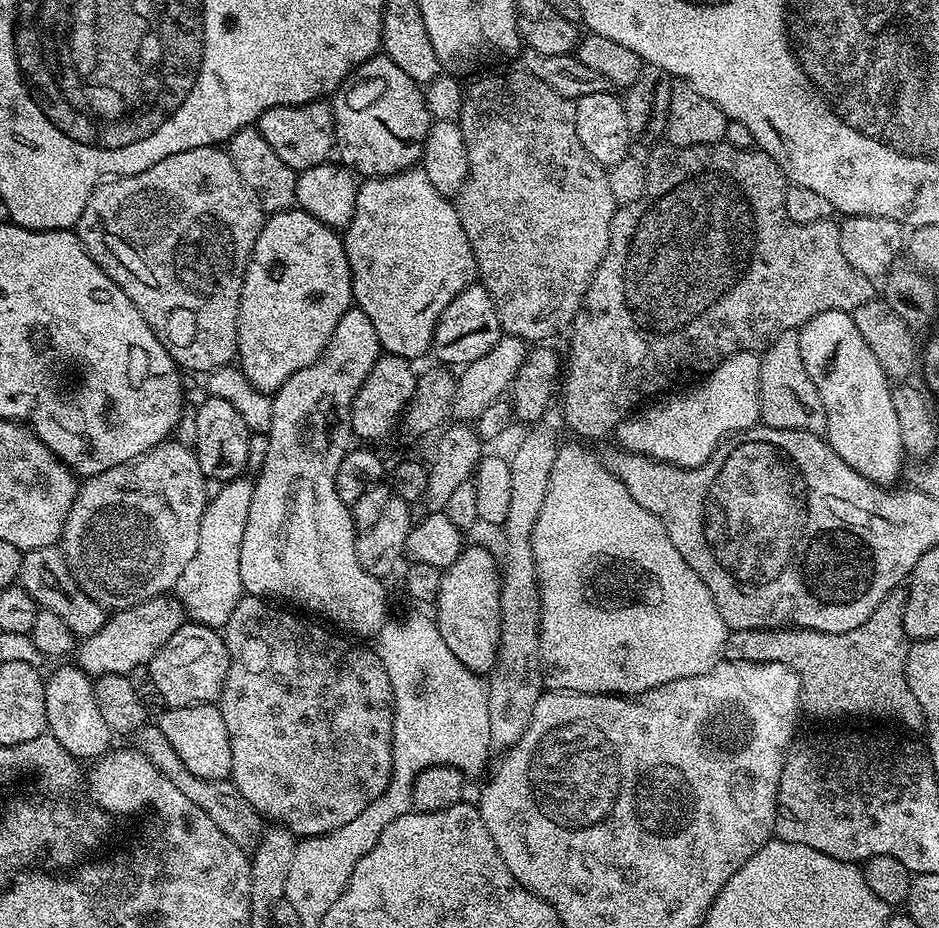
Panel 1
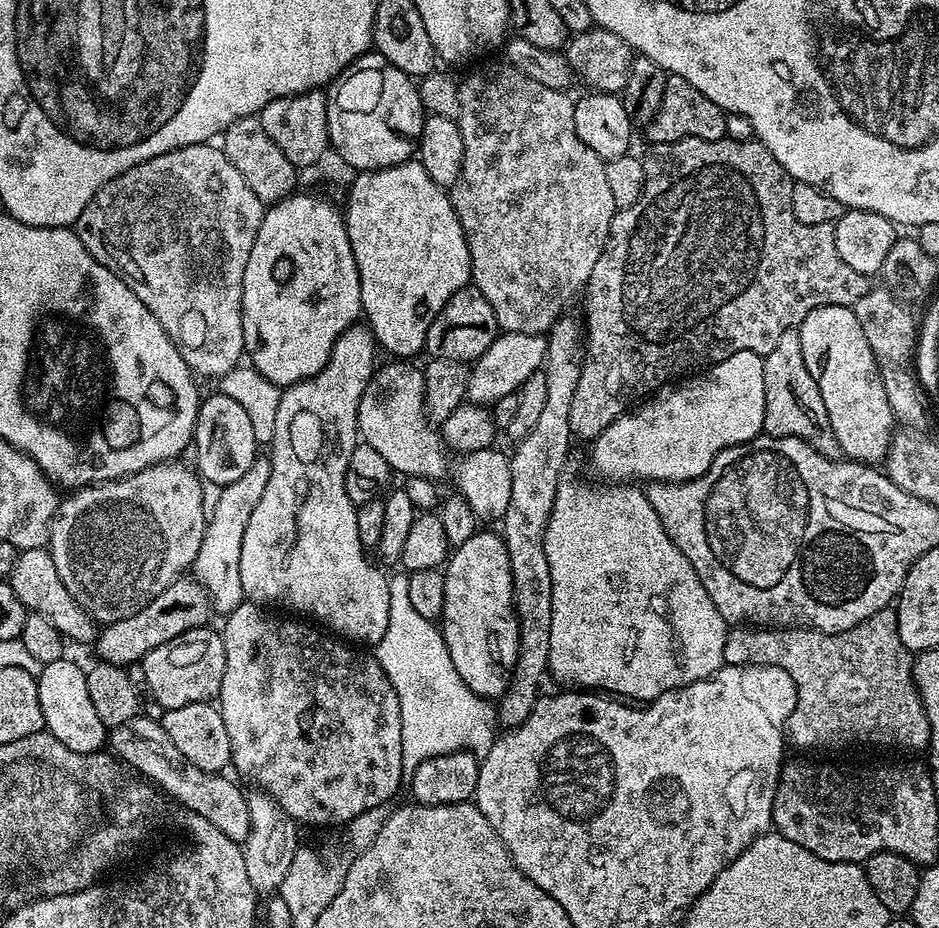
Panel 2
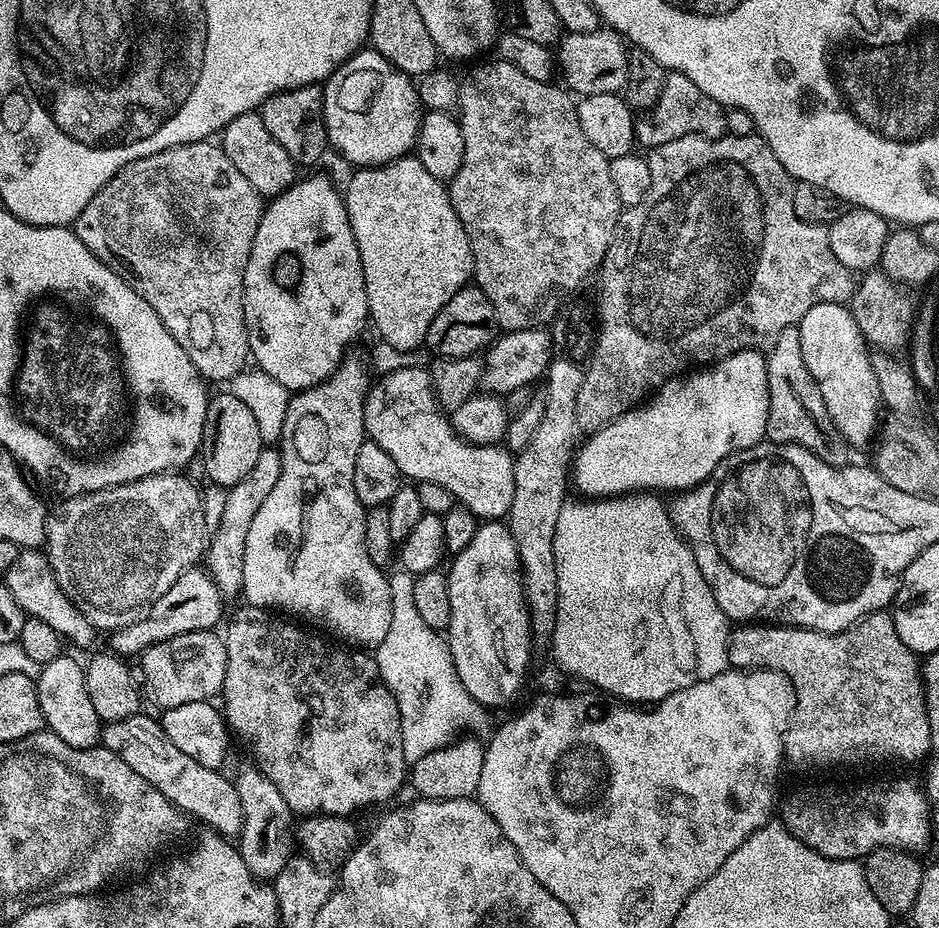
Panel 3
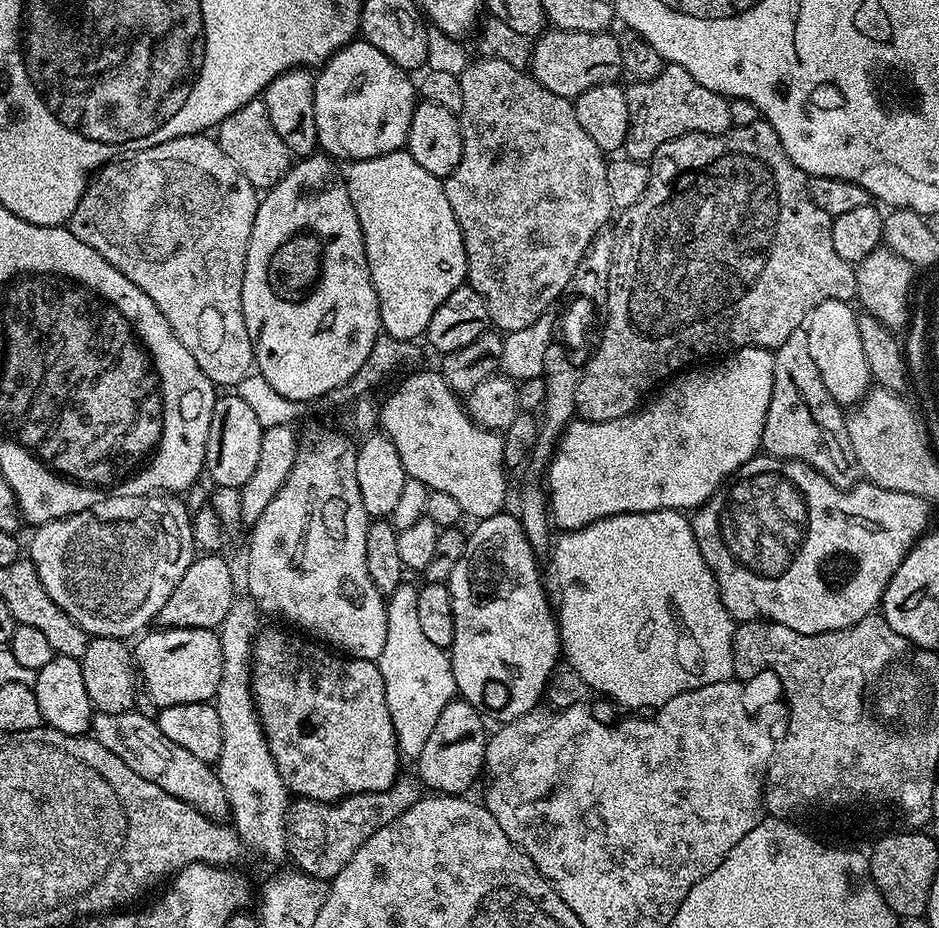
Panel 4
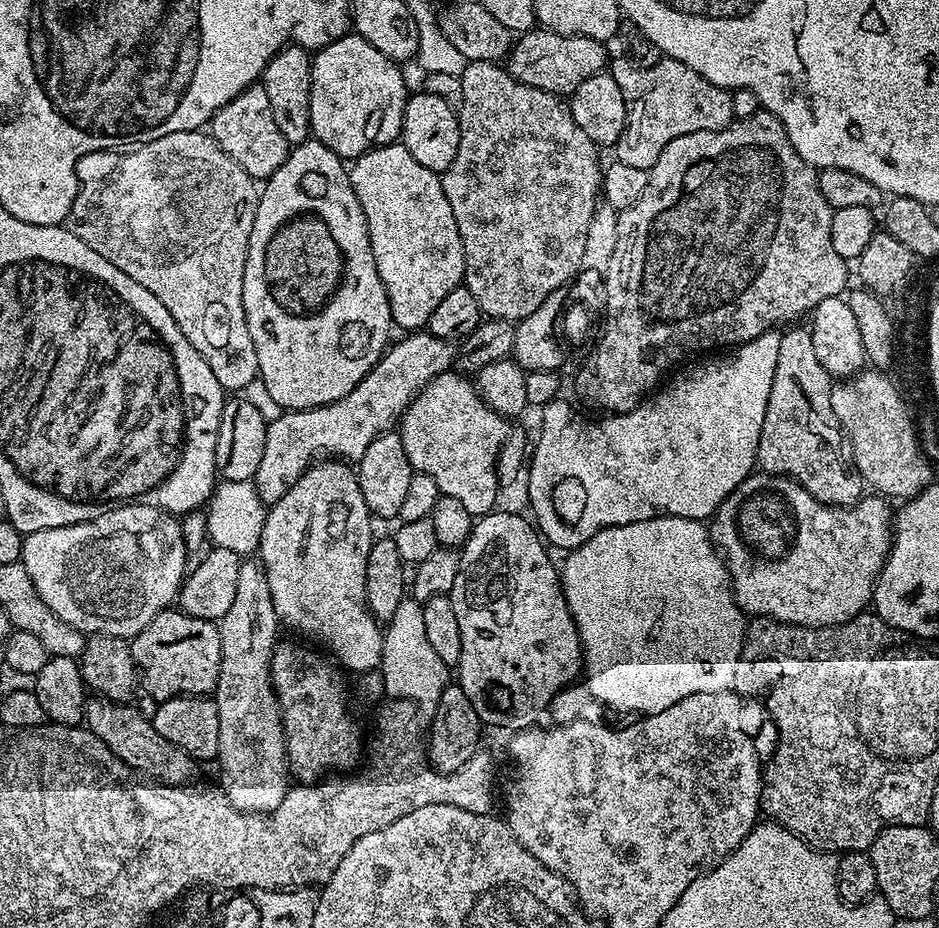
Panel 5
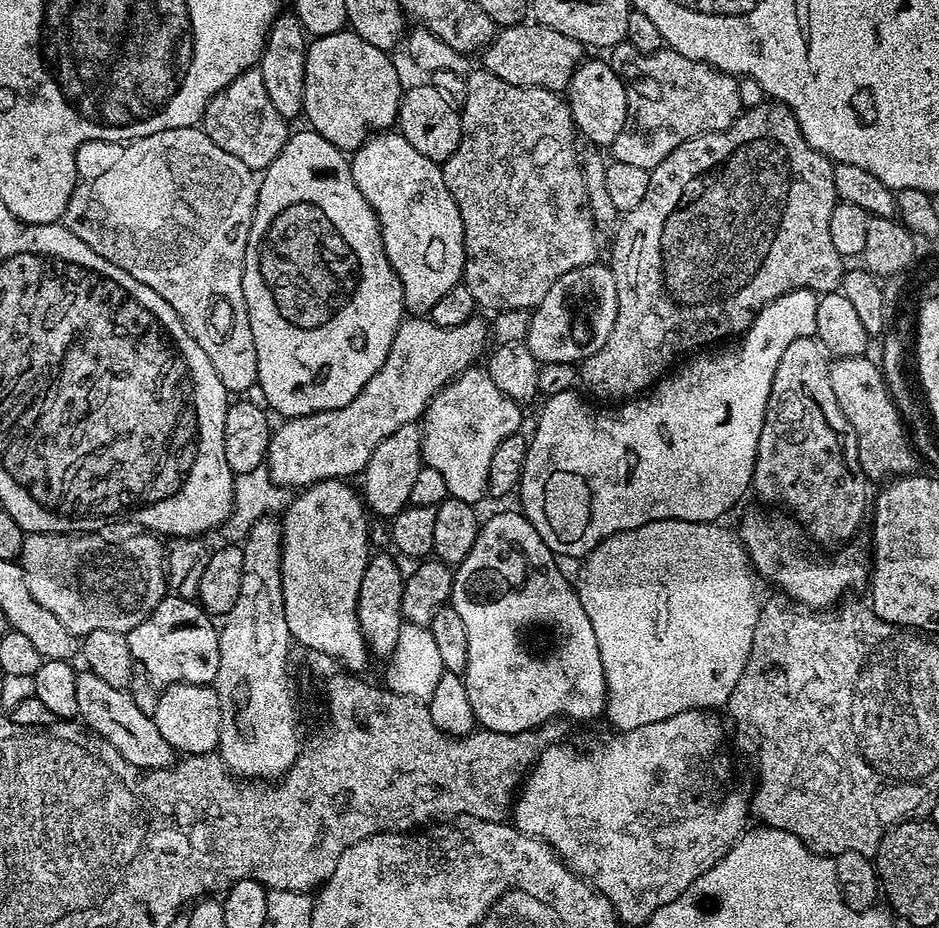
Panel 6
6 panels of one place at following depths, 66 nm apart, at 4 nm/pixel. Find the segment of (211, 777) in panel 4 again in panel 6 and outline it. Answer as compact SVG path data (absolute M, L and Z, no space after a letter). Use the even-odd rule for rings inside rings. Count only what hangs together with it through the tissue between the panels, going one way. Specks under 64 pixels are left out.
M87 670L77 671L76 689L78 716L83 727L110 742L110 746L114 746L114 750L118 750L126 762L139 768L171 768L176 763L176 749L170 746L170 742L166 742L166 738L162 738L162 734L158 734L155 719L142 714L142 710L134 706L134 698L128 691L109 686L107 682L102 682L102 678L98 678L98 674Z

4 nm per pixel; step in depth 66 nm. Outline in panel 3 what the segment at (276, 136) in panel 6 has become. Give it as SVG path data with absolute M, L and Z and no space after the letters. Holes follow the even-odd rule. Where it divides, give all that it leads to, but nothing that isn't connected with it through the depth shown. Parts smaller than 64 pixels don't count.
M259 111L238 114L238 118L229 122L222 133L222 147L226 158L234 162L242 178L246 178L250 186L254 186L254 190L261 198L280 196L298 179L298 173L296 173L298 165L292 161L290 154L286 154L286 150L282 150L274 134L266 130L266 122L262 122Z

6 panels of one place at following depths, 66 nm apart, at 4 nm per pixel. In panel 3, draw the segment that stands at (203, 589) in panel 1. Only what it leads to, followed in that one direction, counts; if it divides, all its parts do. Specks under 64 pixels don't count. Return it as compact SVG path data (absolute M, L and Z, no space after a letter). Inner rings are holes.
M276 446L261 447L258 462L250 469L250 474L242 478L234 487L227 489L224 509L220 512L220 521L216 524L216 533L211 533L206 544L206 563L209 575L220 587L225 597L239 597L244 583L242 582L242 558L246 558L246 533L250 531L250 522L254 522L254 514L258 514L258 506L266 499L266 494L274 490L274 482L278 482L280 473L280 449Z

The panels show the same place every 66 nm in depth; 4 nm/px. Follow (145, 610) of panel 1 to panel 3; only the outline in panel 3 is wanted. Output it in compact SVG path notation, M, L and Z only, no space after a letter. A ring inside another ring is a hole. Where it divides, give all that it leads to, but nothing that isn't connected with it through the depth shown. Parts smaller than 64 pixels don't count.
M200 566L190 567L181 574L178 582L174 582L174 586L170 586L170 590L166 590L166 594L162 594L162 598L158 598L158 602L152 604L150 611L142 619L130 622L130 626L111 633L111 651L117 656L136 658L150 646L166 642L178 634L215 629L215 624L224 612L224 603L225 597L209 573L203 567L200 569Z

